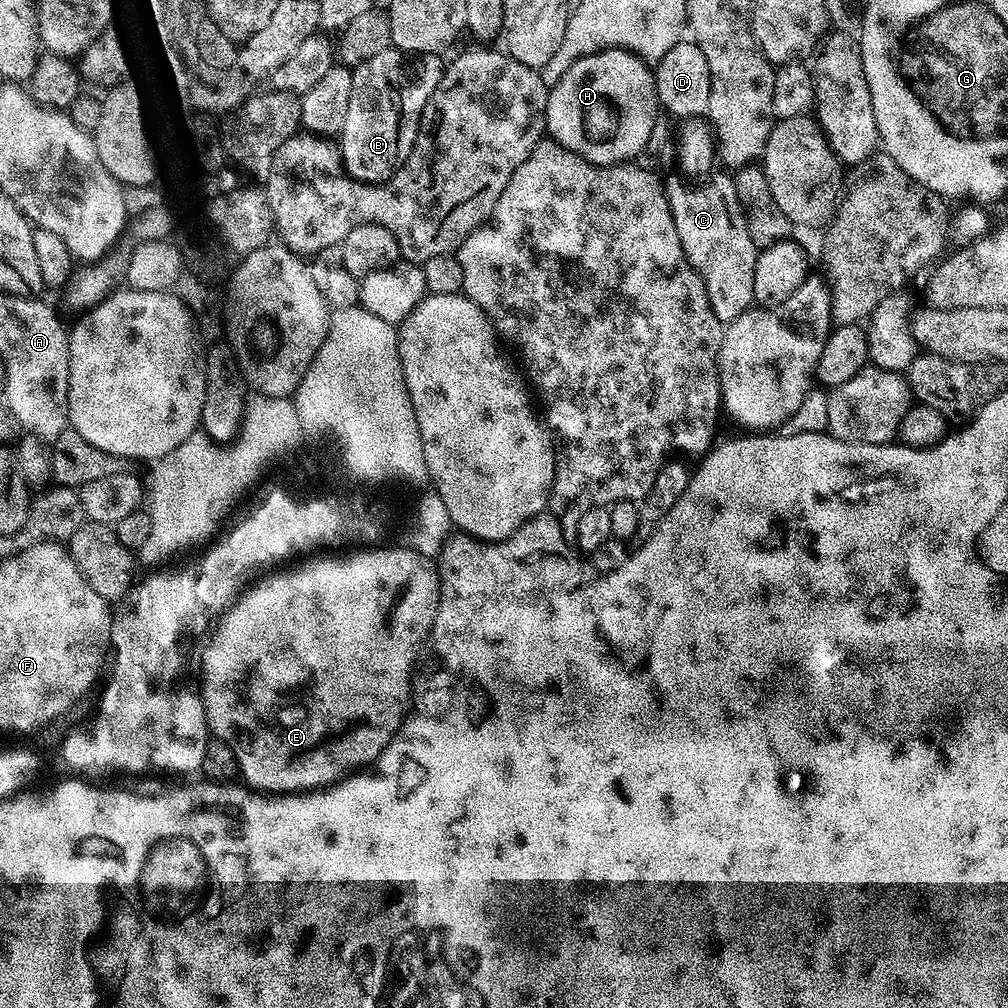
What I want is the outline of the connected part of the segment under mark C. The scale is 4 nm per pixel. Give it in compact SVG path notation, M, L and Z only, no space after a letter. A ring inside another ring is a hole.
M720 176L717 180L709 179L702 188L687 188L685 181L668 180L666 191L670 210L674 214L674 226L678 226L678 242L682 242L682 250L690 262L690 266L702 278L706 286L706 294L710 302L710 310L719 318L720 323L727 326L747 312L754 304L754 270L758 249L750 238L750 230L746 226L744 208L736 193L733 177Z

